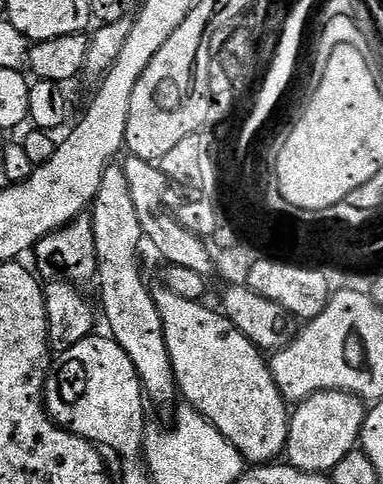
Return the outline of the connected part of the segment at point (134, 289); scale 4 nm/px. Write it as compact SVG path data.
M110 164L103 172L103 178L99 184L99 192L93 197L93 205L91 207L91 217L93 220L93 231L95 232L95 252L97 253L97 277L95 279L95 286L101 289L101 306L99 302L99 310L105 313L105 322L109 325L108 333L112 338L117 341L119 348L123 348L123 352L127 352L127 356L131 360L131 364L135 364L135 372L139 376L141 381L141 389L148 401L153 402L157 406L161 406L164 402L169 402L178 395L177 381L173 375L173 365L171 364L171 356L167 352L167 344L165 343L165 337L163 336L163 322L159 316L159 310L153 300L153 293L151 286L145 283L145 278L141 275L141 258L137 255L137 249L140 248L141 242L143 244L143 233L139 222L139 216L136 215L135 203L131 198L130 185L127 184L127 176L124 175L124 168L121 164Z

